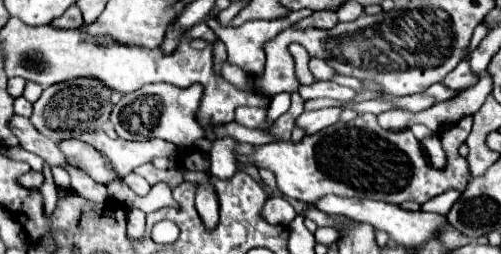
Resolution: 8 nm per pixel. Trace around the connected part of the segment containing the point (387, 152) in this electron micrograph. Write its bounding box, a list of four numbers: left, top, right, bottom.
[238,113,472,203]

